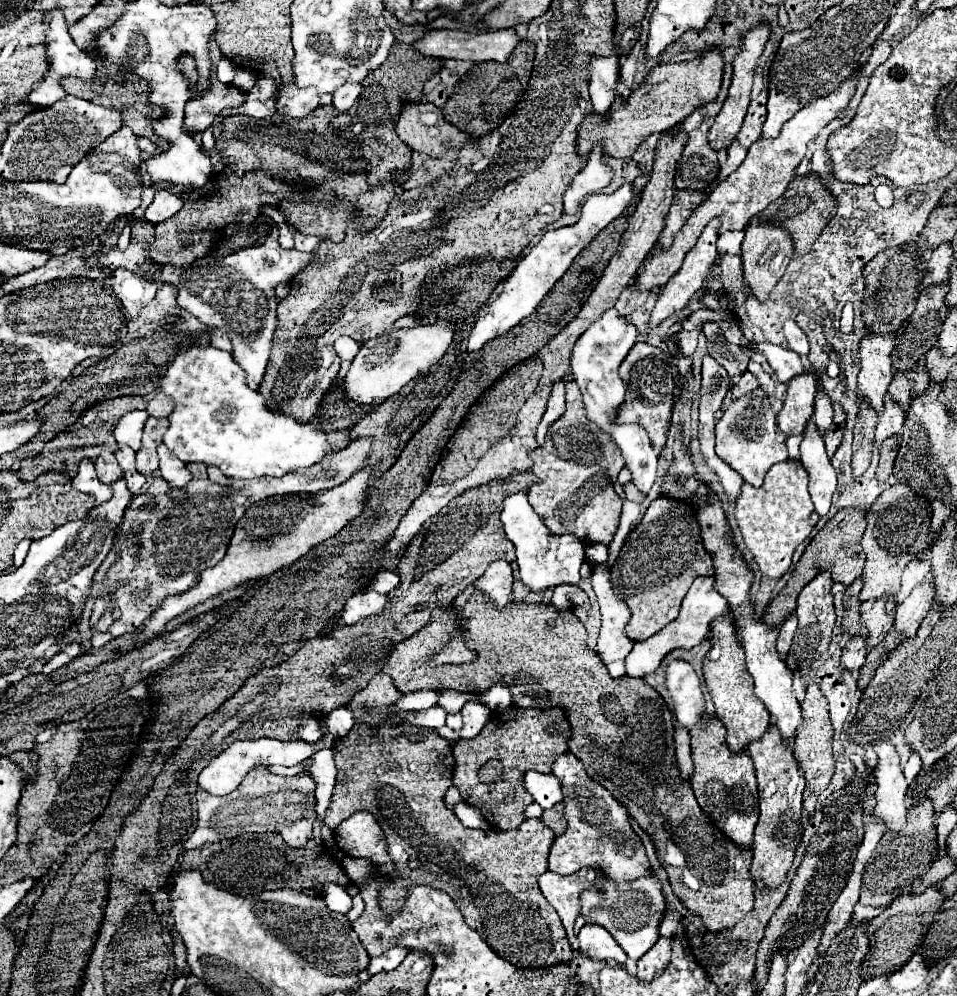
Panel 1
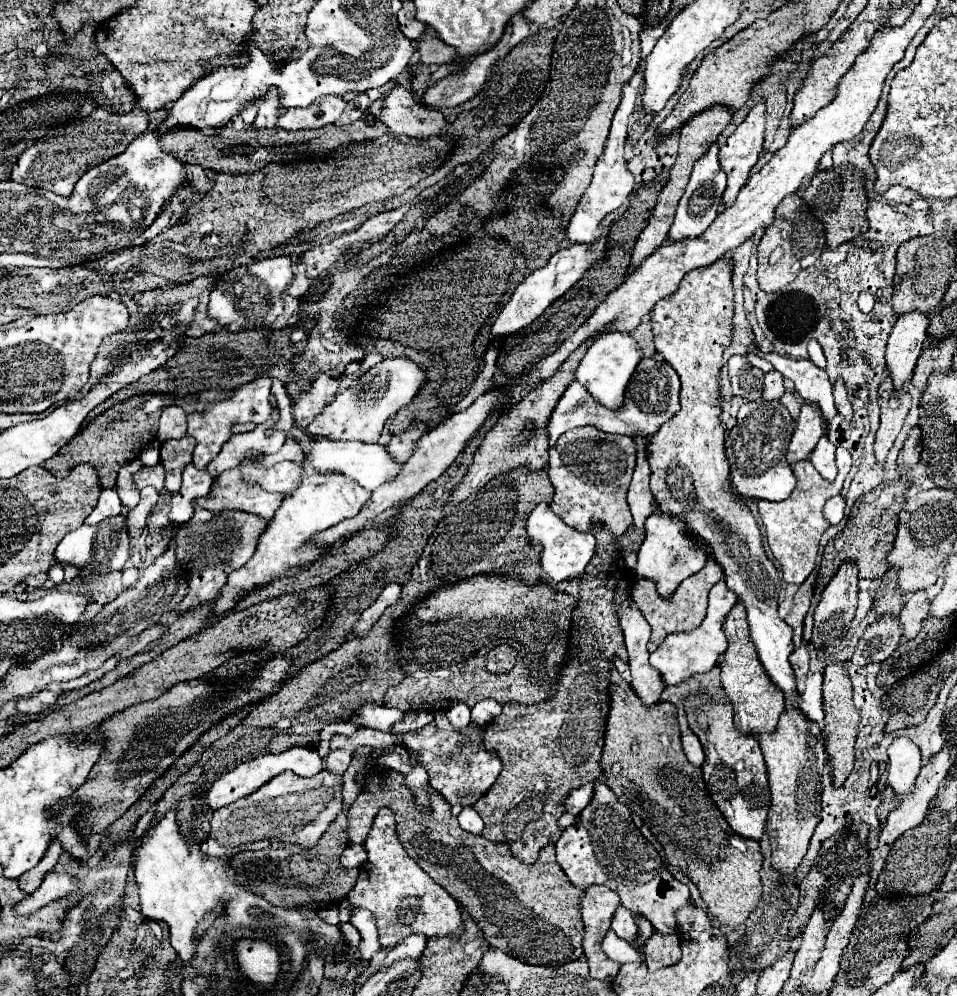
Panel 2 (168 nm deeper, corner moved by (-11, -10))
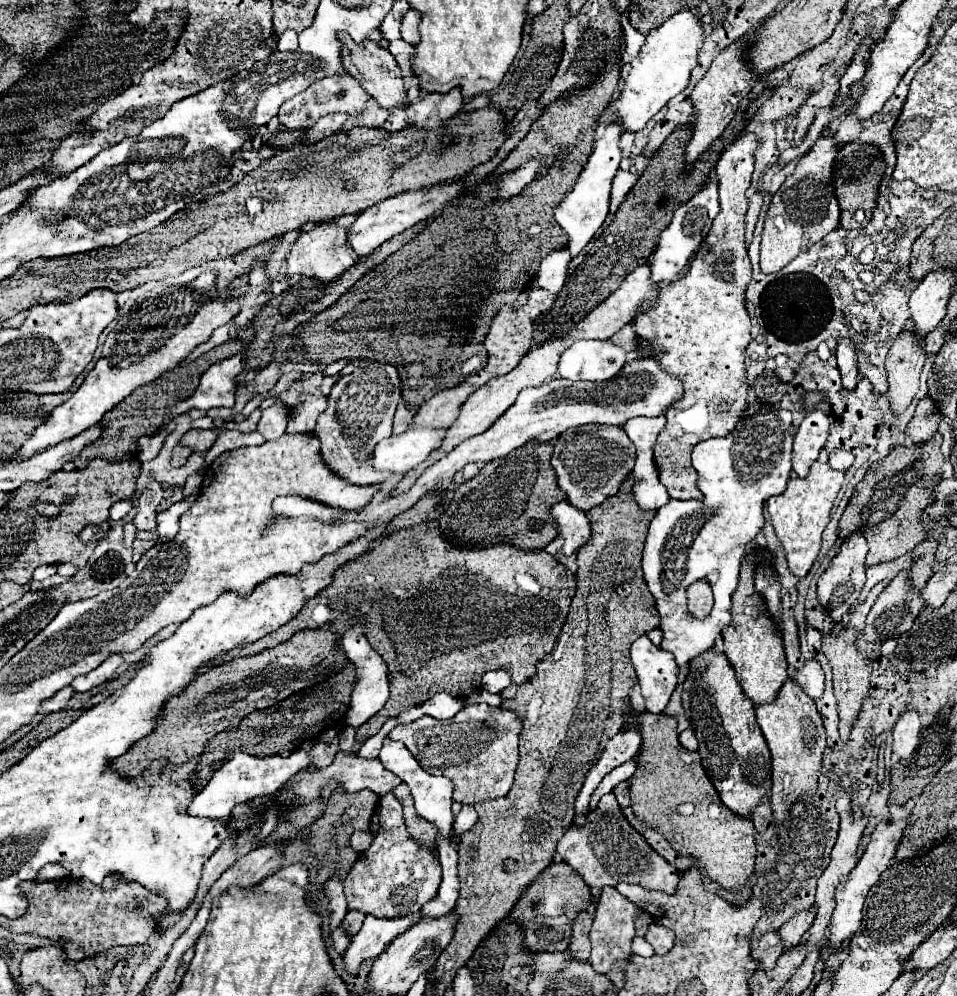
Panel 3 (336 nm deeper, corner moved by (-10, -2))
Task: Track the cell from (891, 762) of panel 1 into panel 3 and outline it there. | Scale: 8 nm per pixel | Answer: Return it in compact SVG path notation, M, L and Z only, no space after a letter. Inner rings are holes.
M911 708L903 710L893 730L893 754L897 760L903 760L903 762L911 760L920 742L921 730L917 710L911 710Z

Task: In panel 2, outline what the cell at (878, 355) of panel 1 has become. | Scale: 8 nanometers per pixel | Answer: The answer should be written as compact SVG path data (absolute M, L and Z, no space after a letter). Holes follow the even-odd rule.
M920 312L904 314L892 326L892 332L886 342L886 368L890 372L894 390L900 390L902 384L910 378L914 364L920 356L922 342L926 338L928 318Z

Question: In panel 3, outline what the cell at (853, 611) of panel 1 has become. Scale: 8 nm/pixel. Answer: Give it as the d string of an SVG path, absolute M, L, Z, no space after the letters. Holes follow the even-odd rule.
M931 540L931 552L925 552L925 556L921 556L911 568L911 582L915 588L923 588L923 584L927 584L927 580L935 570L935 564L937 564L935 546L937 546L937 540Z

